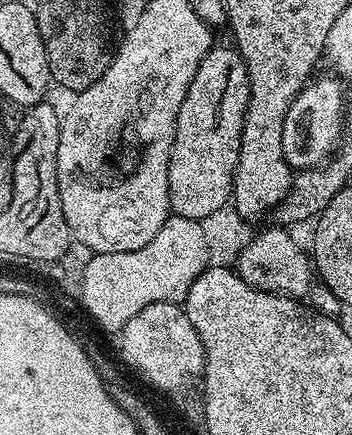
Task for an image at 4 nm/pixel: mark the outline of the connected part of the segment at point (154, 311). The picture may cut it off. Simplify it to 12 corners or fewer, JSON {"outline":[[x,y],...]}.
{"outline":[[149,303],[118,334],[123,357],[159,389],[203,372],[187,310]]}

